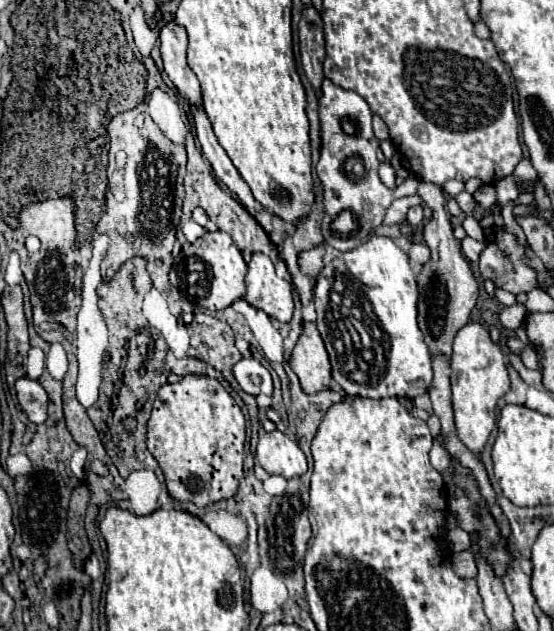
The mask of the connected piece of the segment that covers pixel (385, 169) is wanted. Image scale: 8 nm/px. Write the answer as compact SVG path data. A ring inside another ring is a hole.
M380 164L380 180L382 180L390 190L396 188L396 174L394 174L394 168L392 168L390 164Z

